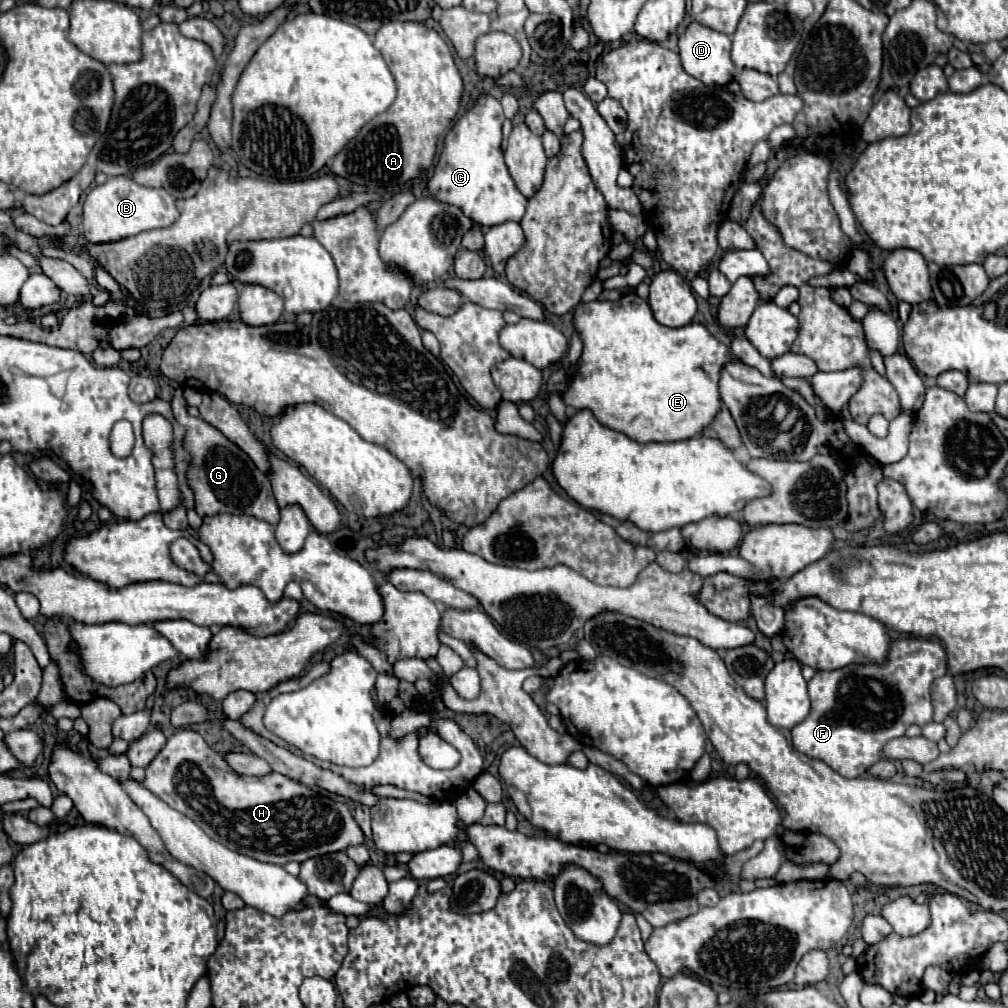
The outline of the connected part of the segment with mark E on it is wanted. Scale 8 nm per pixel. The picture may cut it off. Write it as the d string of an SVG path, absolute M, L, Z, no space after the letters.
M627 294L627 296L623 296L623 298L615 300L615 302L595 300L595 302L589 302L589 304L579 304L575 308L575 314L573 314L573 328L575 328L575 332L579 334L579 338L583 342L583 352L581 352L581 358L577 360L575 376L571 376L569 388L563 392L563 402L567 406L573 406L575 410L589 408L603 426L607 426L611 430L617 430L617 432L623 432L625 436L629 436L635 442L675 442L675 440L685 440L685 438L693 438L693 436L701 434L701 430L705 426L709 426L709 422L715 418L717 410L721 408L717 378L719 378L721 366L725 362L729 362L731 356L729 356L729 348L725 344L721 344L715 336L711 336L705 326L701 326L701 324L687 324L687 326L681 326L681 328L661 326L653 318L653 312L651 312L651 308L649 308L649 304L645 300L641 300L637 294Z

